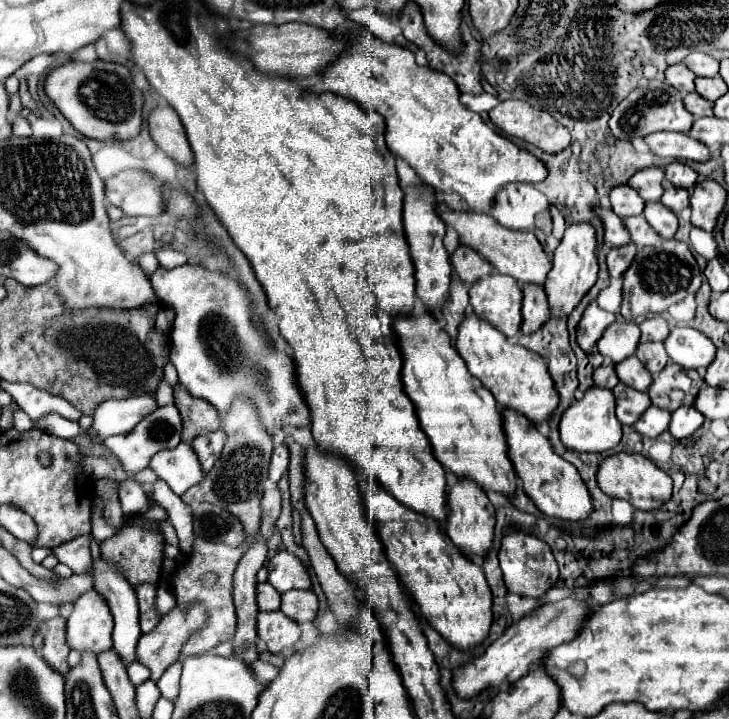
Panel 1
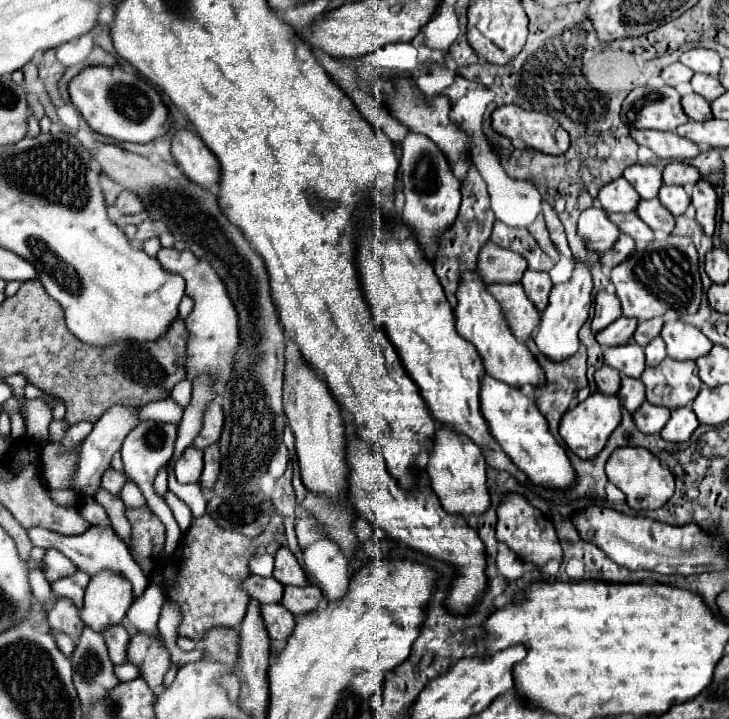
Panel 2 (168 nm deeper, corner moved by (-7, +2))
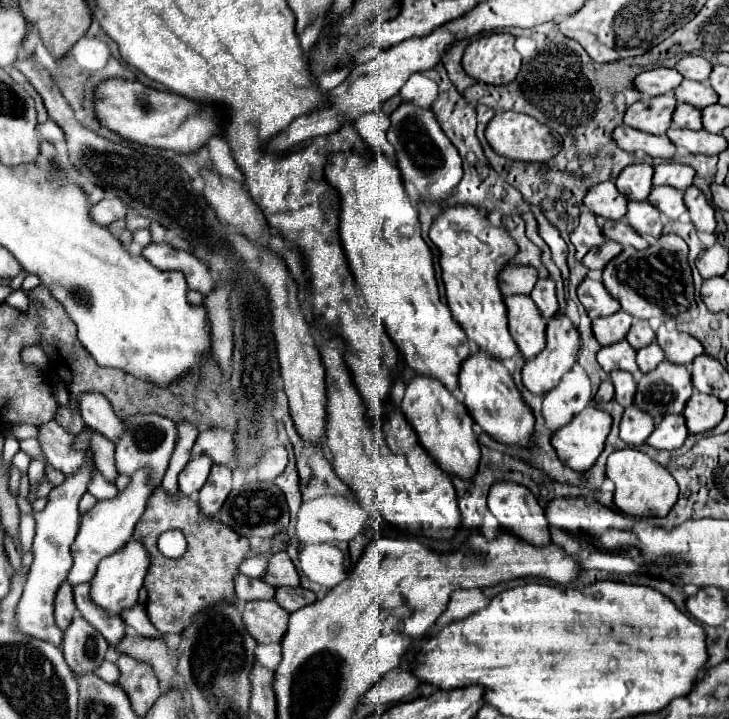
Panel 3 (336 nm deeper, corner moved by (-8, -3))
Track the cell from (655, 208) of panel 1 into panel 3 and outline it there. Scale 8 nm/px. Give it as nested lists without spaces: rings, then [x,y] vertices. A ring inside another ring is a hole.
[[[628,202],[628,212],[624,220],[642,236],[658,238],[664,228],[664,218],[650,202]]]

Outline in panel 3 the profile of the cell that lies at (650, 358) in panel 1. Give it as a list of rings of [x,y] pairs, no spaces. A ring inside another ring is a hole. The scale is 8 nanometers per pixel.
[[[654,342],[652,346],[646,346],[646,348],[640,348],[638,350],[638,356],[636,356],[636,362],[640,366],[640,372],[650,372],[654,370],[660,362],[664,360],[664,352],[660,350],[660,346]]]

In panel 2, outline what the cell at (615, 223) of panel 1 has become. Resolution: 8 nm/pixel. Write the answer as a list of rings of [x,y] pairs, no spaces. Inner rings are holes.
[[[589,207],[581,213],[577,233],[583,241],[587,241],[587,247],[597,253],[605,253],[607,249],[611,249],[613,241],[619,237],[619,229],[611,225],[607,213],[601,207]]]

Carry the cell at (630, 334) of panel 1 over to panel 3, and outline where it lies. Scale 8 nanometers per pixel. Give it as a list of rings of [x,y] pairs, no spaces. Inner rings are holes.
[[[616,312],[606,318],[596,318],[592,320],[592,330],[600,346],[610,346],[616,342],[622,342],[632,326],[632,316],[626,312]]]

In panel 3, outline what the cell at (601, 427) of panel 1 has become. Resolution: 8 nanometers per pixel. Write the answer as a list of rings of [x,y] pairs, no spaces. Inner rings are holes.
[[[588,406],[552,434],[552,446],[566,466],[586,472],[602,454],[610,428],[612,416],[596,406]]]

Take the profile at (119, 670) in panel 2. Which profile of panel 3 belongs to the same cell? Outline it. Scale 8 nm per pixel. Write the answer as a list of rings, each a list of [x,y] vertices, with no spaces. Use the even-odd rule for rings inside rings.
[[[102,662],[102,666],[96,670],[96,674],[98,674],[104,682],[108,682],[108,684],[116,684],[116,678],[120,678],[120,670],[118,670],[118,666],[112,664],[112,662]]]

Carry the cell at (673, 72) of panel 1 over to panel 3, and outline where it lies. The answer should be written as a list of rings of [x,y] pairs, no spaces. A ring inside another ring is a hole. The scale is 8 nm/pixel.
[[[656,68],[638,74],[634,86],[646,96],[658,96],[676,90],[680,82],[682,82],[682,74],[678,74],[676,68]]]

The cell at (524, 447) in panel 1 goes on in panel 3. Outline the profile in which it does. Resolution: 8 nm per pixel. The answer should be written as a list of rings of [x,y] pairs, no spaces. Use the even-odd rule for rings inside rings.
[[[474,352],[472,358],[464,360],[460,368],[460,394],[462,400],[474,418],[474,422],[490,434],[496,442],[518,446],[518,448],[530,448],[532,436],[534,436],[534,414],[530,406],[524,402],[520,390],[516,388],[512,376],[504,368],[504,364],[484,352]]]

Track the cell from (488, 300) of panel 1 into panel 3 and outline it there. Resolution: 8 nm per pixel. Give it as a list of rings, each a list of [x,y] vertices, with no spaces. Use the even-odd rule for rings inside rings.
[[[506,296],[504,304],[508,308],[508,324],[514,342],[526,360],[534,358],[544,348],[546,320],[530,296]]]

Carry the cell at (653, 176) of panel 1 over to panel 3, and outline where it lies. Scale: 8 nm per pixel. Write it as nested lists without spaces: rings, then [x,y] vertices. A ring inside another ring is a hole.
[[[648,164],[626,166],[616,178],[616,186],[628,196],[628,200],[646,200],[652,190],[652,174],[654,168]]]

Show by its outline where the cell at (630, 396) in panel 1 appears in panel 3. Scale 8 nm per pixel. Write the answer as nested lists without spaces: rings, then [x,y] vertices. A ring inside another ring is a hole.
[[[614,370],[614,372],[610,372],[610,380],[612,380],[614,388],[616,388],[614,400],[624,408],[632,406],[634,404],[632,398],[636,396],[636,380],[634,380],[634,376],[628,374],[628,372],[622,372],[622,370]]]

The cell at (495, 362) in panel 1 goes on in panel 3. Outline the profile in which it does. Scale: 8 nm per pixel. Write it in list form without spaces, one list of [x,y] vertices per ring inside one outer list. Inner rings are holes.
[[[472,206],[446,208],[432,224],[430,240],[440,250],[442,280],[446,286],[446,302],[452,318],[462,326],[468,340],[478,350],[496,360],[508,360],[518,354],[518,346],[510,336],[506,306],[498,288],[498,272],[512,260],[518,246],[502,226],[494,226],[488,216]]]

